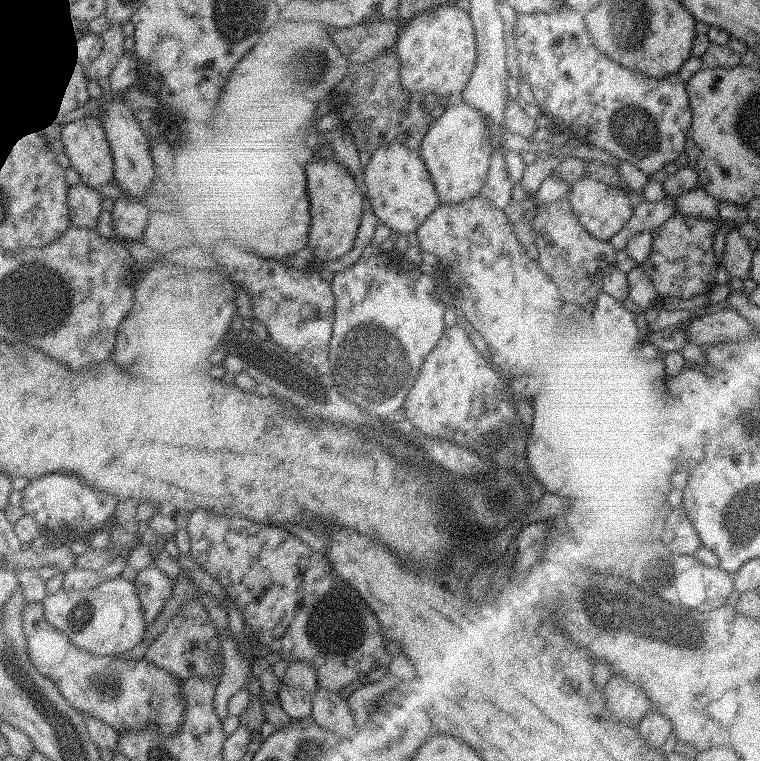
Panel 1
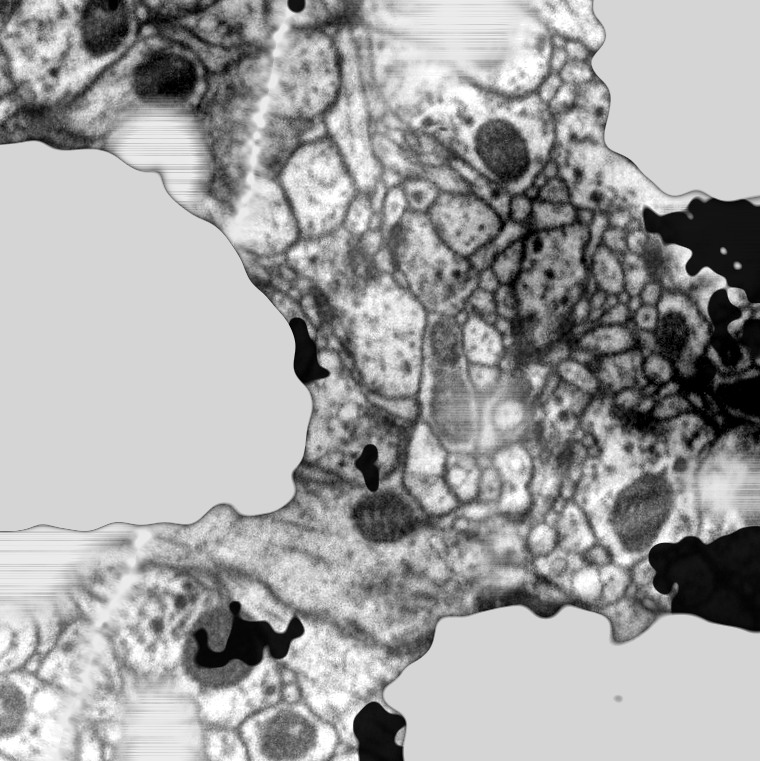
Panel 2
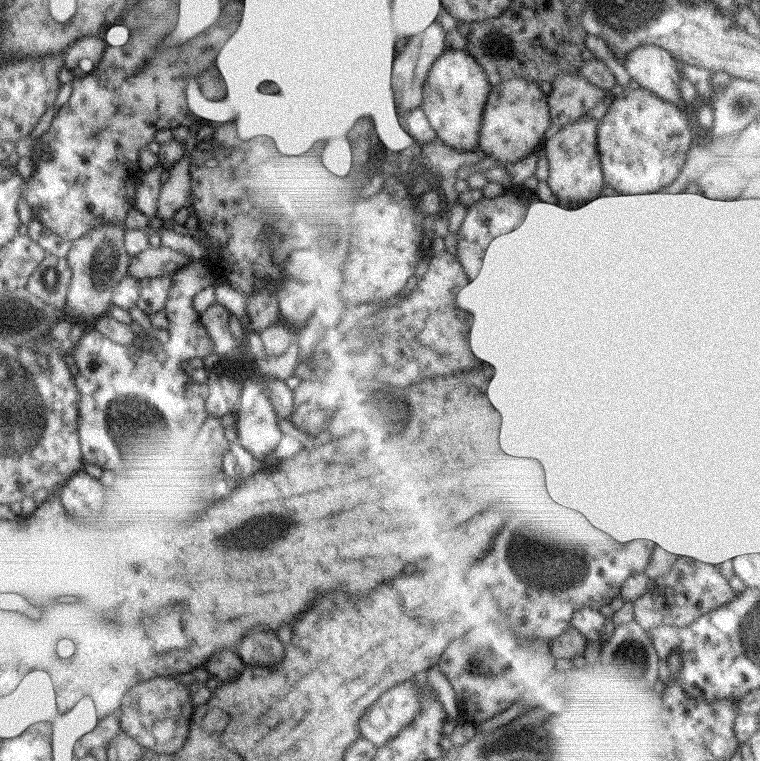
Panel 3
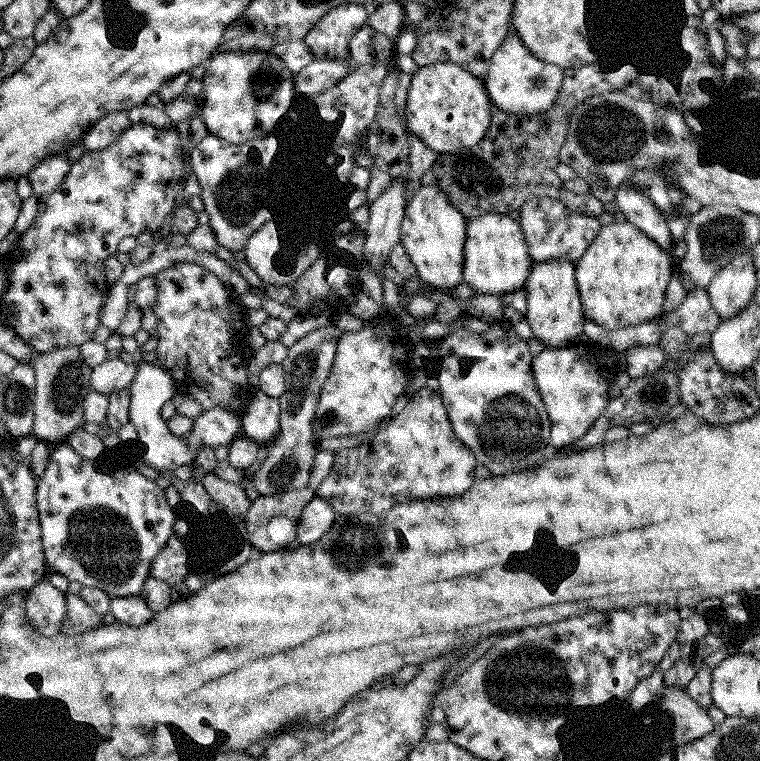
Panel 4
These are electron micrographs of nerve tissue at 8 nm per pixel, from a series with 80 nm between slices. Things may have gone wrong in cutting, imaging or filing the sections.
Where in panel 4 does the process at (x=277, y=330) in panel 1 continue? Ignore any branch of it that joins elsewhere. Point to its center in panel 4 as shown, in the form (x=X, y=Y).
(x=575, y=382)

